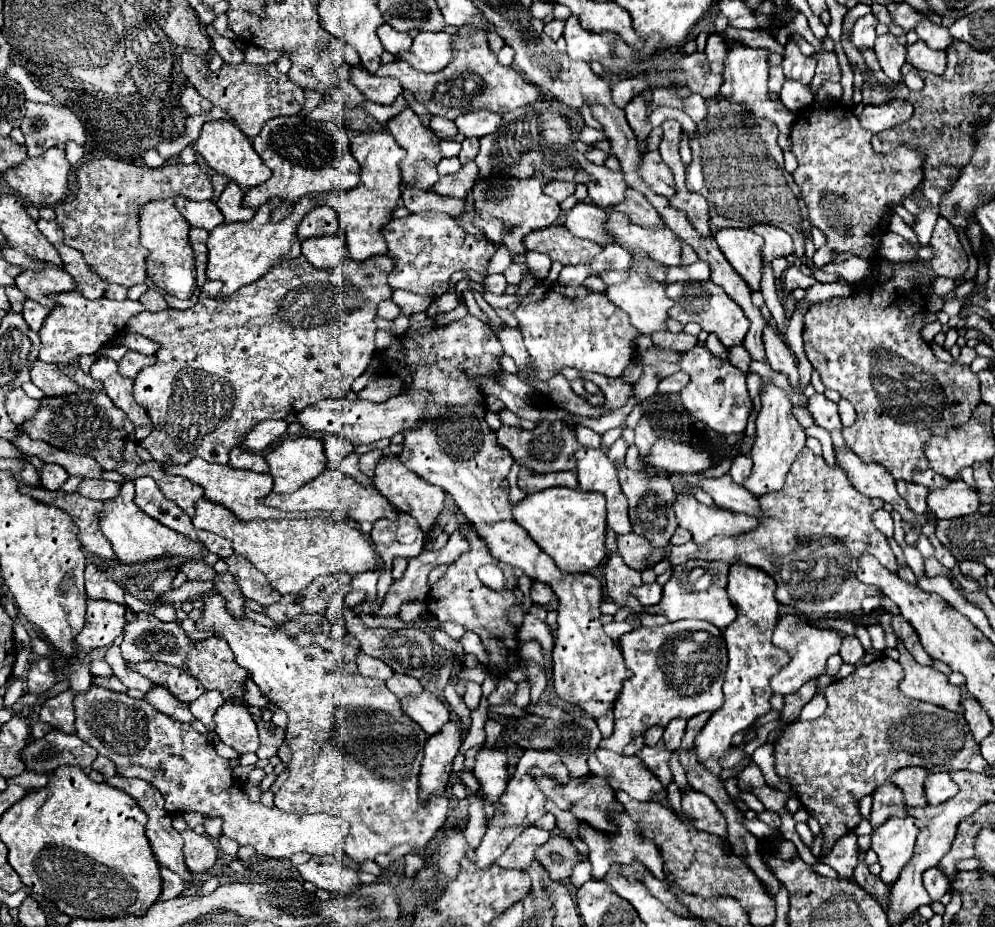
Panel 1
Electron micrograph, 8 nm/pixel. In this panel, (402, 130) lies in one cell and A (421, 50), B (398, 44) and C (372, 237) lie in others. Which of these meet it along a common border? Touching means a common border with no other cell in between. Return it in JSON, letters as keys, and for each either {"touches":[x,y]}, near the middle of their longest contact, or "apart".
{"A":"apart","B":"apart","C":{"touches":[404,156]}}

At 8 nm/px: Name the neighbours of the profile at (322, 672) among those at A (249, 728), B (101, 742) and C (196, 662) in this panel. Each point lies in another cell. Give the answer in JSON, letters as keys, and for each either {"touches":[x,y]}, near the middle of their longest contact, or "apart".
{"A":"apart","B":{"touches":[332,815]},"C":{"touches":[233,655]}}

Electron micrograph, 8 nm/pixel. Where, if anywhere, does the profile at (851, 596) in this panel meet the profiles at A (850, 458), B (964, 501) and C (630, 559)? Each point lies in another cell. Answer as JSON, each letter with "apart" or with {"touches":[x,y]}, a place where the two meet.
{"A":{"touches":[855,487]},"B":"apart","C":{"touches":[647,557]}}

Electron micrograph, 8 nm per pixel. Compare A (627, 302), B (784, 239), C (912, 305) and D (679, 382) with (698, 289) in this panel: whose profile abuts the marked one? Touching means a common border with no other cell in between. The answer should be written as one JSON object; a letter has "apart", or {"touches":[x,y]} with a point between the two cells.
{"A":{"touches":[671,302]},"B":"apart","C":"apart","D":"apart"}

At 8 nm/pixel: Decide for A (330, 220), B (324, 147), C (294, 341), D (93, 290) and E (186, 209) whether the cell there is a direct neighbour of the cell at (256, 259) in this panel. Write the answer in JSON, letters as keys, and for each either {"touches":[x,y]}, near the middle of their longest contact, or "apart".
{"A":{"touches":[304,216]},"B":{"touches":[315,194]},"C":{"touches":[251,281]},"D":"apart","E":{"touches":[215,227]}}

